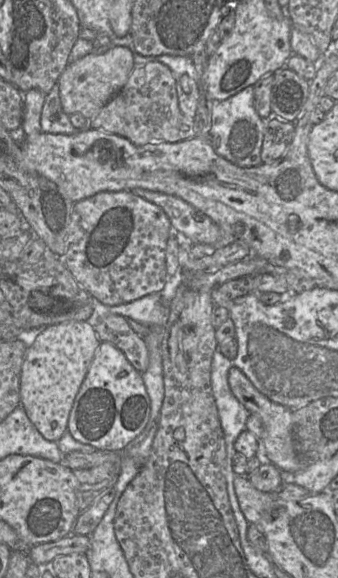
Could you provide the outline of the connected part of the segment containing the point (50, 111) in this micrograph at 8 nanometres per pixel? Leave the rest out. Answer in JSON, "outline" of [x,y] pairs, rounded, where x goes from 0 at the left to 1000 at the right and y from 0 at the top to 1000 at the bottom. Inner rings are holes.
{"outline":[[[166,144],[133,166],[121,197],[121,228],[213,234],[234,227],[240,225],[213,216],[207,201],[186,192],[175,151]]]}

